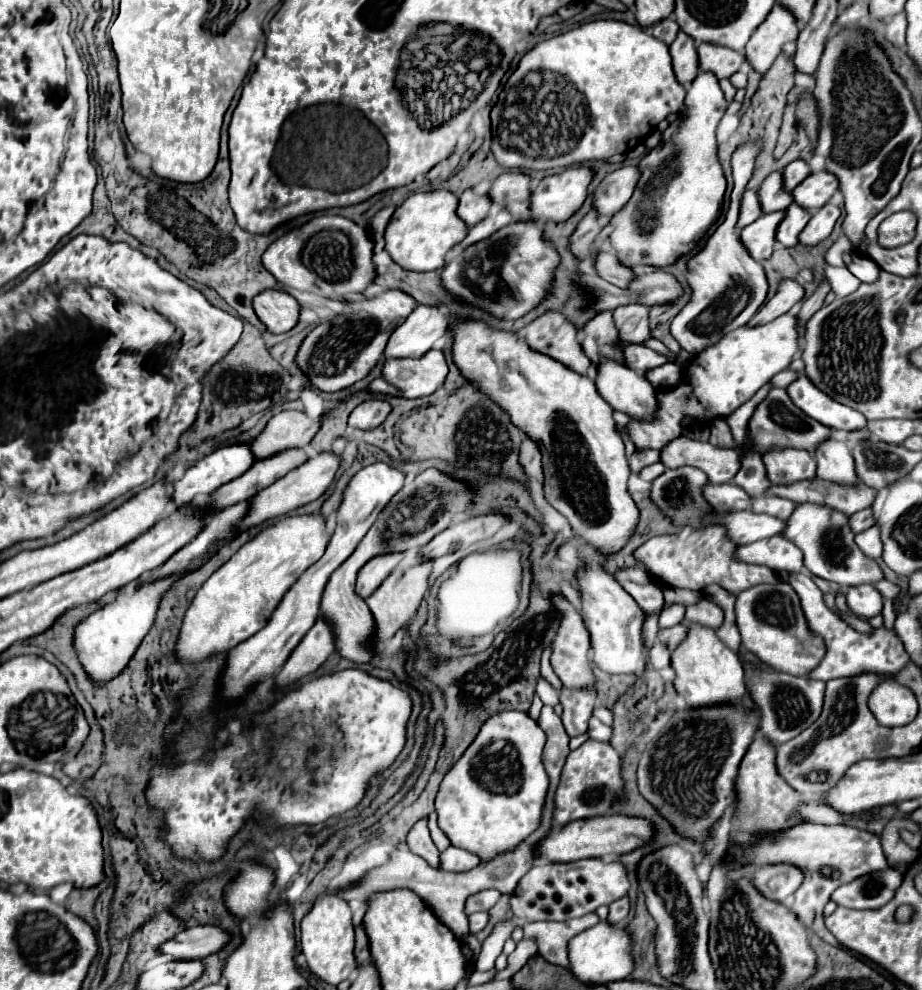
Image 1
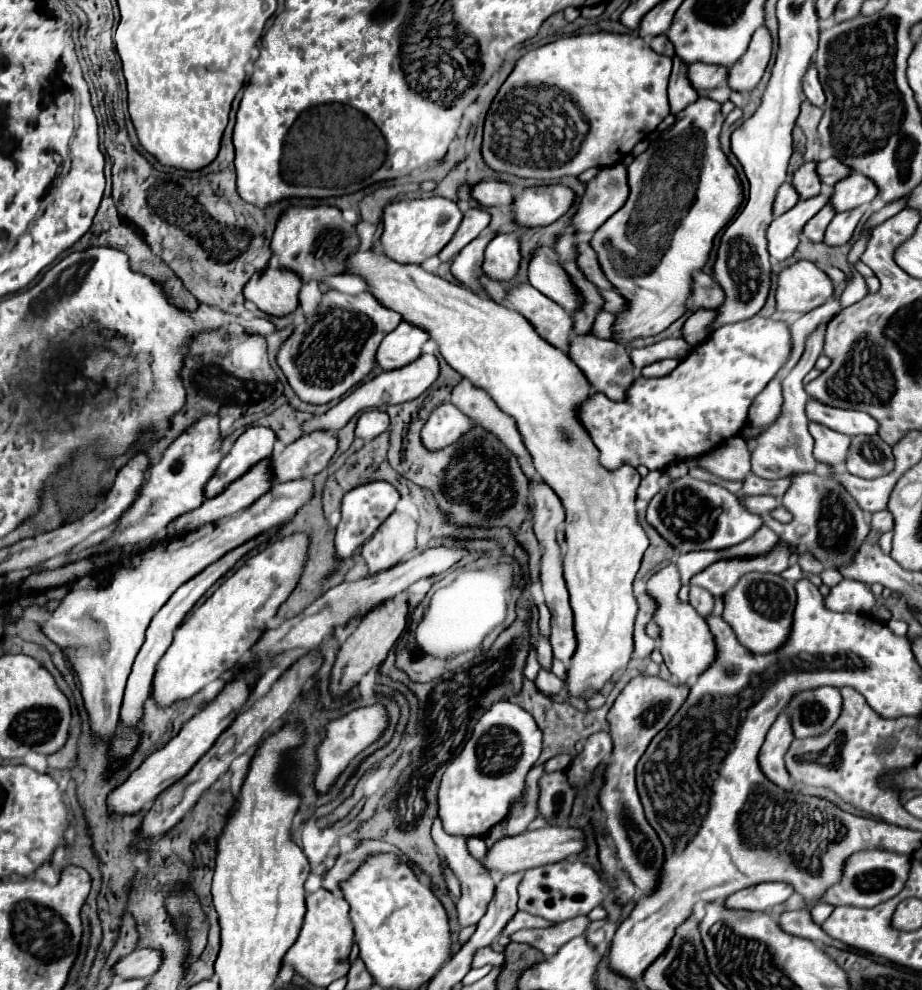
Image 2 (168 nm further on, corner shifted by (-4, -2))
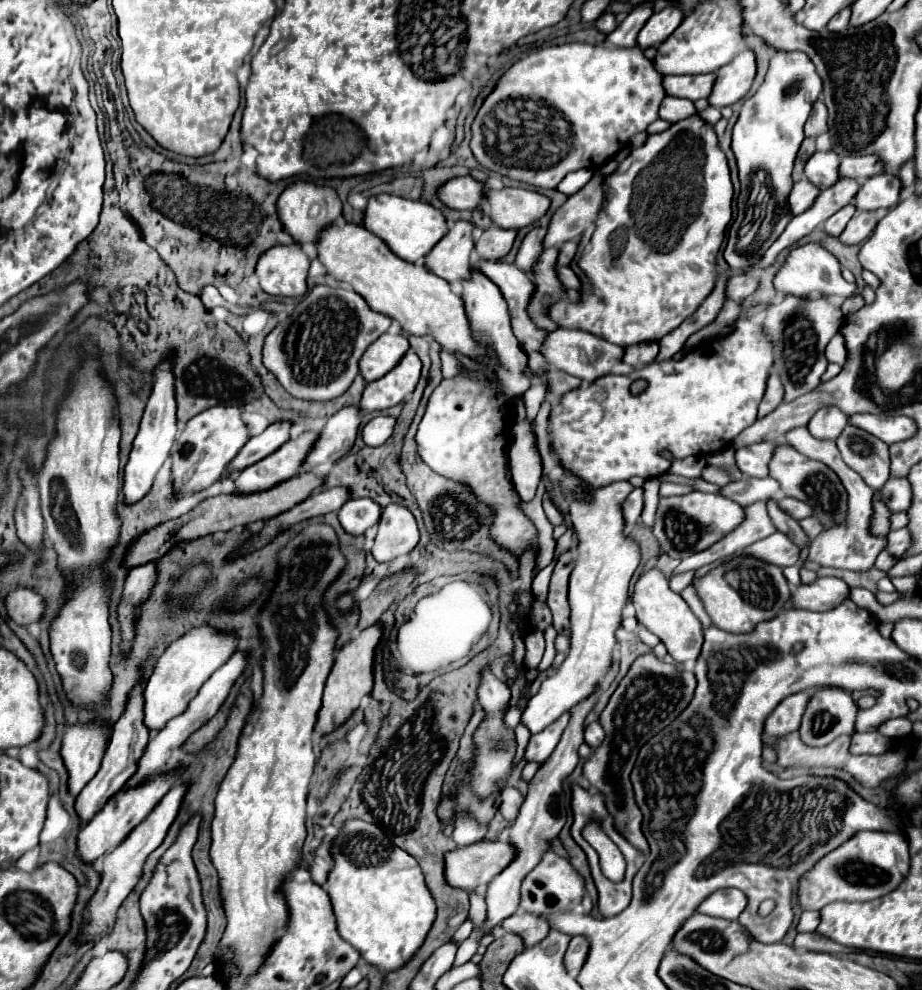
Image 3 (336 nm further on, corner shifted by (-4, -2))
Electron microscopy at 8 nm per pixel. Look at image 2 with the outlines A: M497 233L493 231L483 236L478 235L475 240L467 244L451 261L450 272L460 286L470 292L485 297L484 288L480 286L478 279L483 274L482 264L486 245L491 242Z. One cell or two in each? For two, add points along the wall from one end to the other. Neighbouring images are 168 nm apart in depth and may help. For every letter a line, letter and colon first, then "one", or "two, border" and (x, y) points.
A: one

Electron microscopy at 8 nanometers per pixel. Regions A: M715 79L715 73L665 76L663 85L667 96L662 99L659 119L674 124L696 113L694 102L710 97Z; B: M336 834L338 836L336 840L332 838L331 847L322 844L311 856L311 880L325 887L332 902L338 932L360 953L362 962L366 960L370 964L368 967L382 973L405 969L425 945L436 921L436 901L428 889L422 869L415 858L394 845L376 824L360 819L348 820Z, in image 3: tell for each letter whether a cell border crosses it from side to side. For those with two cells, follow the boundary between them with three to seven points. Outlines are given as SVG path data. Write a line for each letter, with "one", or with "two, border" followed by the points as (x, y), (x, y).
A: two, border (667, 95), (687, 97), (693, 102)
B: two, border (331, 847), (333, 865), (325, 886)

